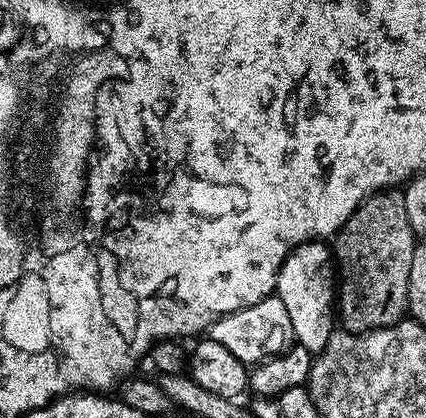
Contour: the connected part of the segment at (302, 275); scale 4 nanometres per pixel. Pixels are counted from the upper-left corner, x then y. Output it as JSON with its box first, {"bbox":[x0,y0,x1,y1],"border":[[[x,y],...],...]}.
{"bbox":[276,241,336,356],"border":[[[325,241],[305,242],[291,250],[278,270],[276,297],[288,308],[295,343],[317,356],[336,329],[336,263]]]}

